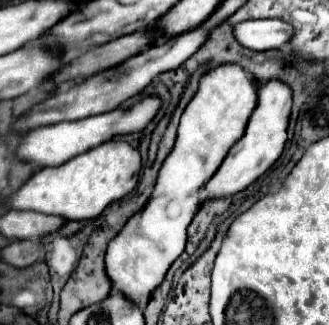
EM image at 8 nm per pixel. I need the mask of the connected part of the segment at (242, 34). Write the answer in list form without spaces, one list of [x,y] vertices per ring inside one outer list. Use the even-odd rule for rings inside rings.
[[[246,20],[232,30],[234,38],[250,50],[276,50],[292,36],[292,26],[282,20]]]

